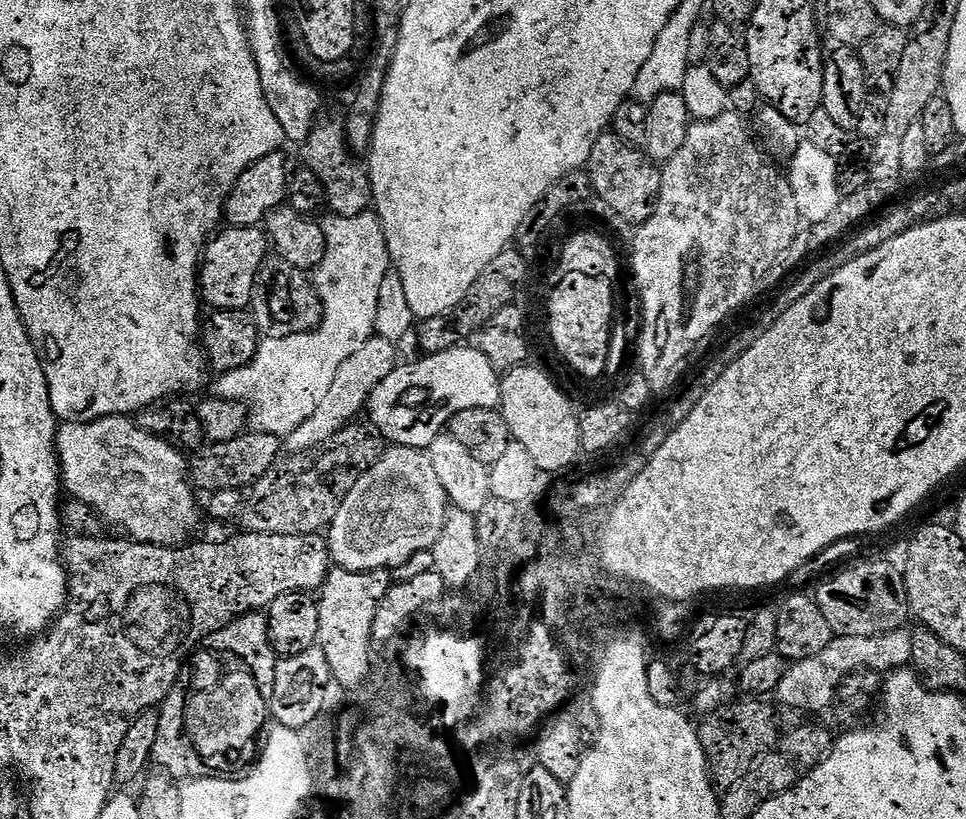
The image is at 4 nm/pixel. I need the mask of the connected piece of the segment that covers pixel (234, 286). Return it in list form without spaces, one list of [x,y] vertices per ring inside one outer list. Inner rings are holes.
[[[228,226],[217,231],[209,239],[198,269],[198,292],[203,303],[212,310],[247,309],[251,305],[255,278],[269,256],[270,241],[259,227],[233,228]]]

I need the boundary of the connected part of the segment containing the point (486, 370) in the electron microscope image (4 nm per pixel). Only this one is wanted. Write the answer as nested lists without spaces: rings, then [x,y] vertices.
[[[459,346],[442,350],[441,353],[424,354],[420,356],[421,360],[416,360],[413,364],[401,363],[393,372],[386,374],[386,378],[382,378],[382,382],[378,382],[378,386],[374,386],[374,390],[368,395],[366,416],[372,419],[371,427],[393,445],[427,450],[460,411],[495,409],[500,402],[501,373],[494,366],[490,366],[490,358],[486,358],[486,354],[482,354],[479,347],[468,347],[470,346]]]

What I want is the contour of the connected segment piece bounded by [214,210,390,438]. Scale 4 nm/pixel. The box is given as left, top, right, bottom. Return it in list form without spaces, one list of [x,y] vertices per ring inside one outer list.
[[[369,210],[357,217],[340,217],[329,215],[322,227],[326,238],[326,254],[322,262],[314,270],[314,285],[320,296],[323,316],[321,322],[312,332],[302,333],[295,337],[261,339],[254,358],[246,366],[233,372],[223,373],[216,384],[215,395],[224,400],[237,400],[247,405],[247,423],[255,431],[276,435],[279,438],[290,435],[302,422],[306,422],[318,410],[322,398],[330,390],[334,382],[334,374],[358,350],[372,339],[376,331],[378,318],[378,286],[382,286],[382,278],[390,271],[388,247],[380,220],[375,211]]]

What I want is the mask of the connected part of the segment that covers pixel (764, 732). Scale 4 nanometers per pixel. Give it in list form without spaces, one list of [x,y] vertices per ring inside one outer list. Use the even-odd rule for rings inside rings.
[[[740,698],[735,702],[723,704],[712,712],[703,713],[698,731],[704,753],[708,756],[708,766],[715,783],[727,790],[738,782],[758,758],[777,747],[781,729],[776,729],[776,712],[760,698]]]

